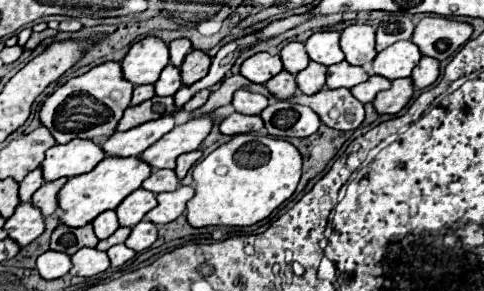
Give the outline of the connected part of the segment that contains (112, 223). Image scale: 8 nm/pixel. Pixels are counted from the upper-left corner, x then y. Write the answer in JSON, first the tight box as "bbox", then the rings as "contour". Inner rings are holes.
{"bbox":[92,210,118,240],"contour":[[[108,210],[104,214],[100,214],[94,222],[92,222],[92,228],[94,228],[94,234],[98,240],[106,240],[108,236],[112,236],[118,228],[118,220],[116,220],[116,214],[114,210]]]}

